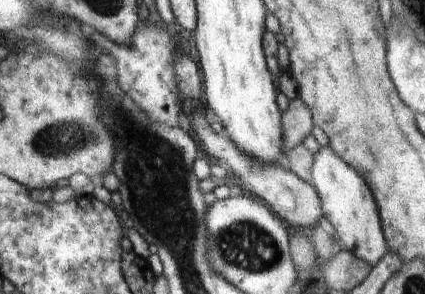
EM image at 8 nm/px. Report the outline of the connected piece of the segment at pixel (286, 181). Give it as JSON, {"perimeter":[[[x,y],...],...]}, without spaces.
{"perimeter":[[[200,106],[200,111],[194,113],[194,119],[192,119],[192,131],[193,135],[197,136],[196,140],[201,146],[201,150],[212,161],[226,161],[230,165],[231,172],[229,174],[236,174],[244,180],[245,191],[250,191],[252,195],[258,195],[262,197],[264,205],[268,205],[268,209],[283,220],[286,219],[290,225],[296,225],[296,227],[306,227],[306,229],[314,229],[320,219],[323,216],[323,209],[321,201],[316,190],[311,187],[311,184],[307,181],[301,180],[294,172],[280,166],[270,167],[261,166],[257,161],[249,158],[245,153],[242,153],[240,149],[237,149],[236,145],[230,141],[230,138],[224,134],[213,133],[211,128],[211,122],[205,117],[205,111]]]}

